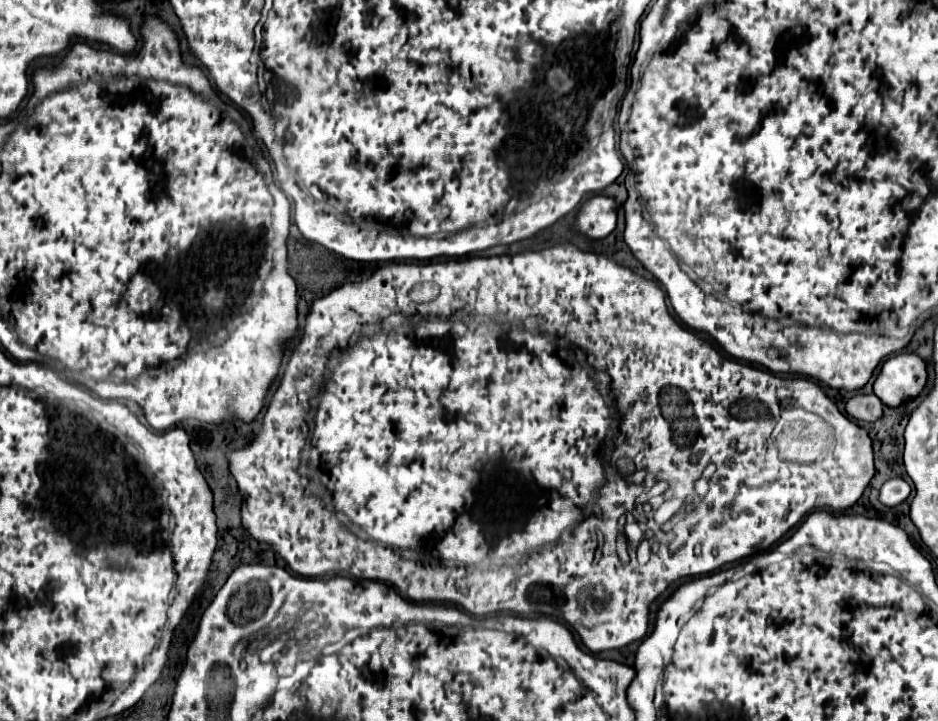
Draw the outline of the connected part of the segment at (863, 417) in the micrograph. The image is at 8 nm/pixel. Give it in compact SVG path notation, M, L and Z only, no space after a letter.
M872 393L872 395L854 395L852 399L848 399L846 403L846 413L850 417L854 417L856 421L866 421L866 423L874 423L882 417L882 409L884 403Z

